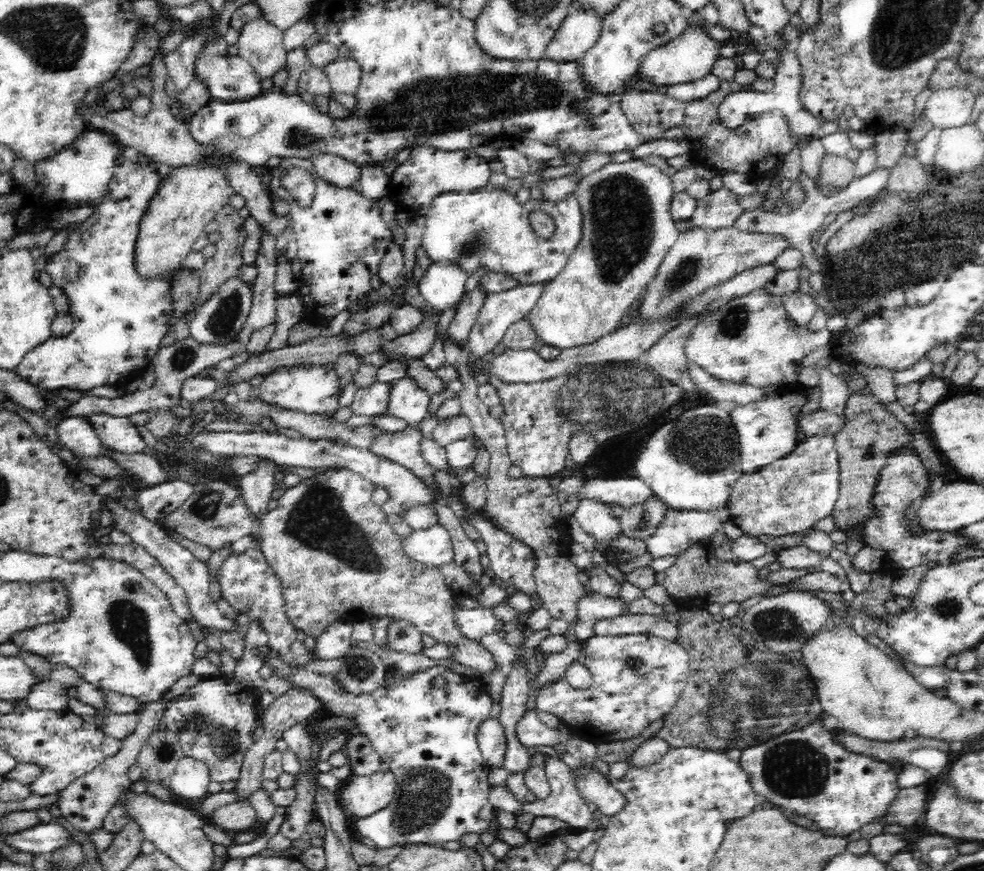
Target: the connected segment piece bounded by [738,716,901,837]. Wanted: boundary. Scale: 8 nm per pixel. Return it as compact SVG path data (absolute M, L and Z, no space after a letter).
M820 716L802 729L742 749L738 762L757 796L810 818L820 830L834 830L838 836L847 837L868 822L882 820L901 789L898 772L891 765L842 746L837 742L840 731L826 730Z

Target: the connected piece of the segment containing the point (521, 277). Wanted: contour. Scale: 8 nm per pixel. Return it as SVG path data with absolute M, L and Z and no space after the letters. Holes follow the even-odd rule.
M489 183L479 190L470 192L443 193L434 198L430 210L427 211L426 232L422 238L421 248L426 251L431 262L437 263L448 260L460 267L470 276L481 266L486 266L492 272L506 273L514 277L520 285L538 285L550 282L566 266L568 259L578 248L582 239L583 217L579 201L575 194L568 194L560 202L529 200L526 204L519 204L512 194L505 189L498 189ZM534 212L548 214L554 223L554 236L545 240L532 229L531 215Z

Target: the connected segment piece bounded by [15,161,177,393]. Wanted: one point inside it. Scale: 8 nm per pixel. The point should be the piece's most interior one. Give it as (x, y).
(120, 318)

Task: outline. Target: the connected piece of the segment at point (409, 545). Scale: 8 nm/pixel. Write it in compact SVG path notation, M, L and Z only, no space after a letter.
M438 523L426 528L426 530L413 530L411 535L406 538L402 536L402 547L404 547L404 553L408 557L412 557L412 559L420 561L423 565L429 567L439 567L454 560L454 545L450 533Z

